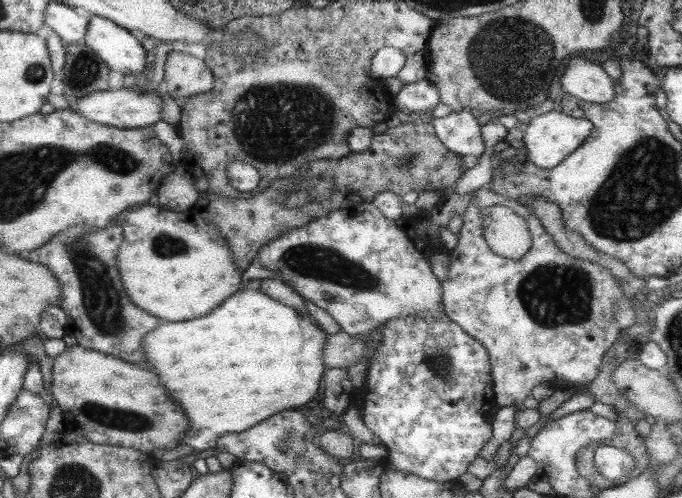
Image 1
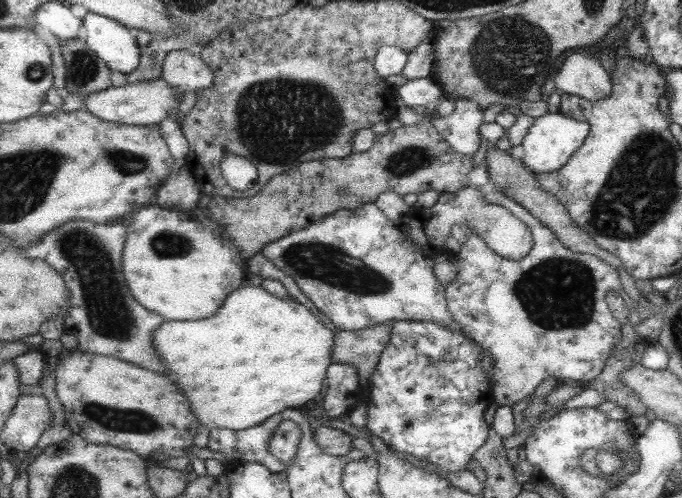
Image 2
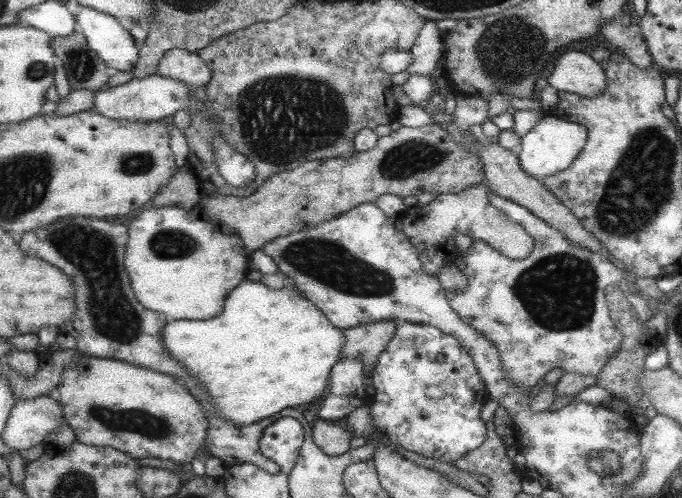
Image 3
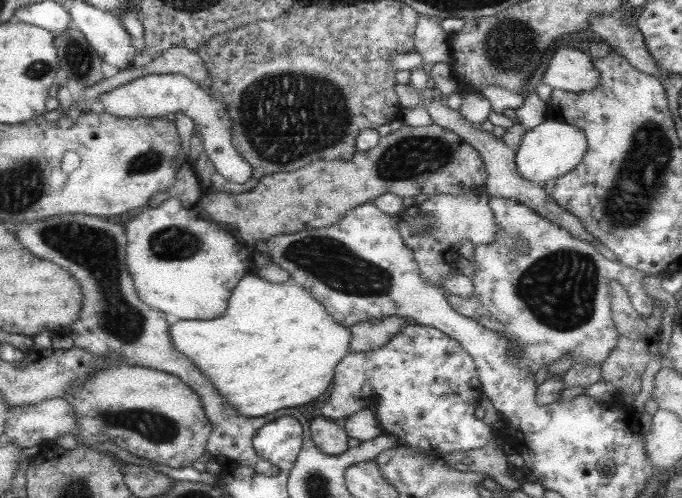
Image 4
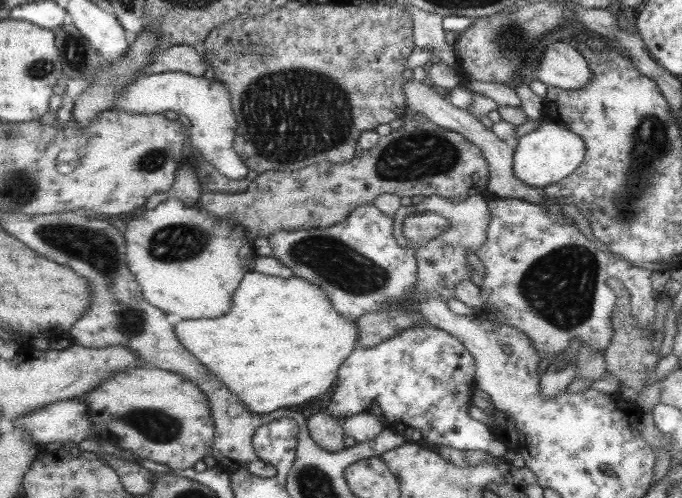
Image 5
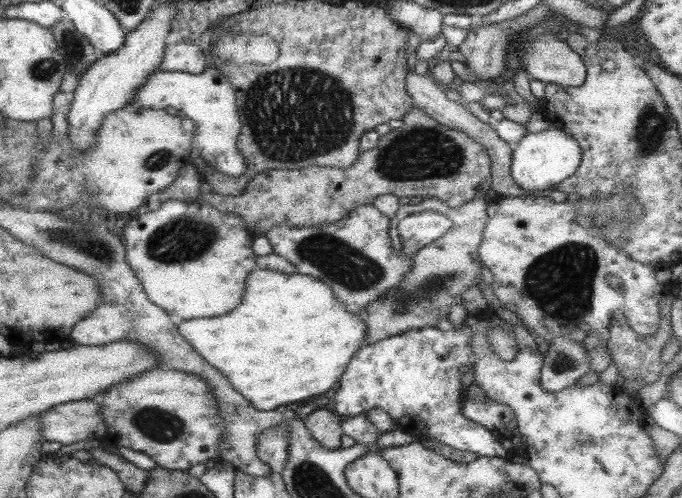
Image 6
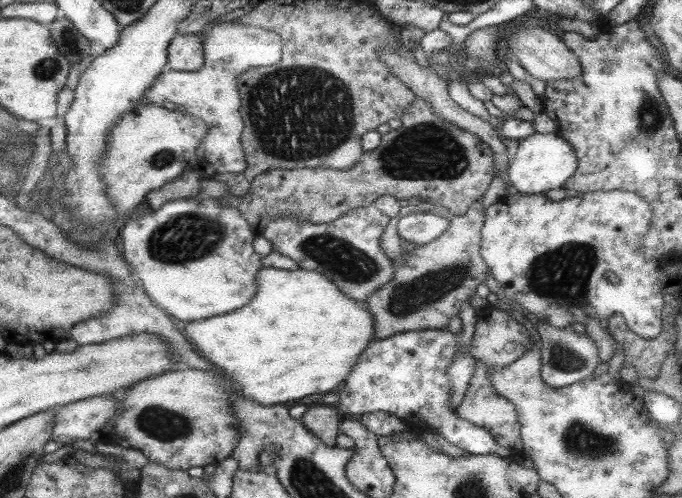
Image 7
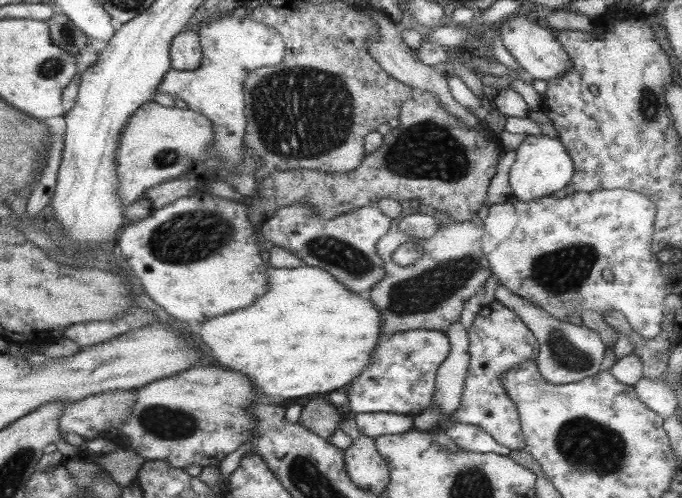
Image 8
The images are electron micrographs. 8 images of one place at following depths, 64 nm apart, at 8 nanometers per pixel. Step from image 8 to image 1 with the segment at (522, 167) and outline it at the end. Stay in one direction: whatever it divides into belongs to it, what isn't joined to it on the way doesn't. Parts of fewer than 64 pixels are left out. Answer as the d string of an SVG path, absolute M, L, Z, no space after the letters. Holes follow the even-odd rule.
M553 110L531 118L525 125L522 138L523 147L526 147L527 151L527 161L541 170L557 167L567 159L568 155L571 155L571 152L577 150L585 142L592 127L589 120L567 117L567 114Z

